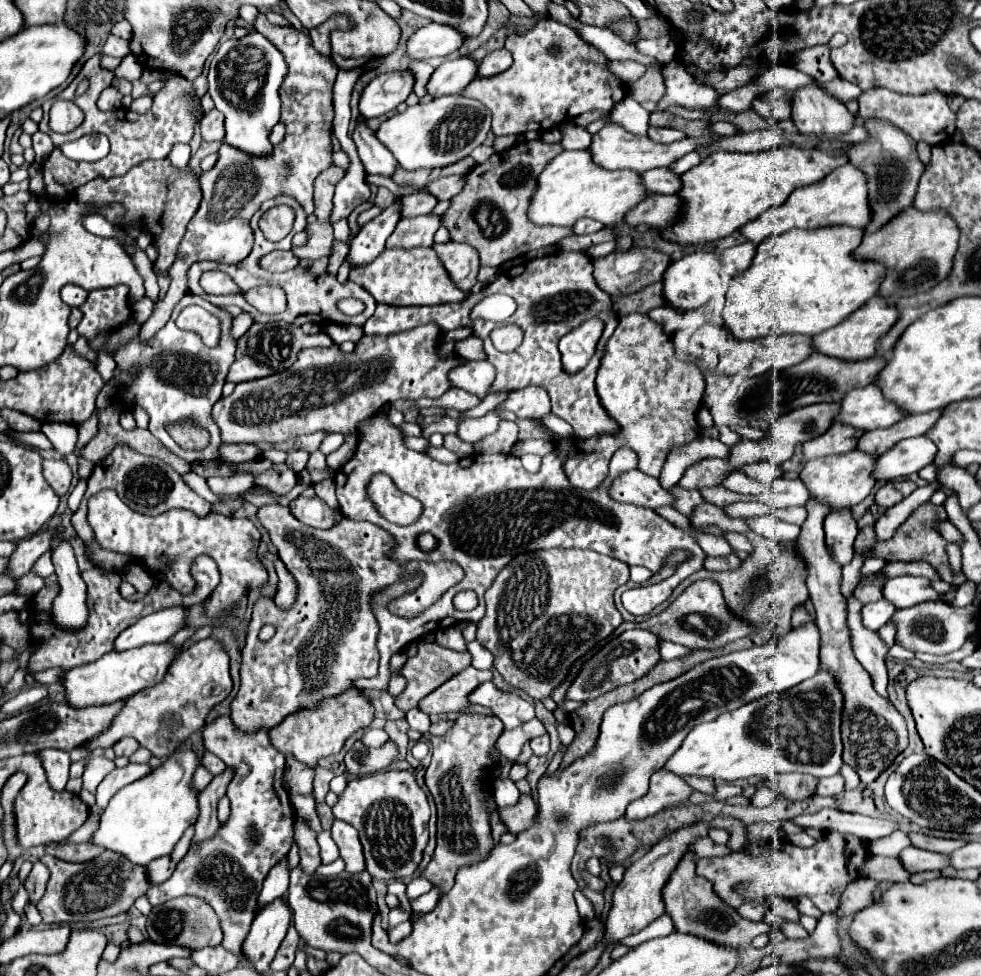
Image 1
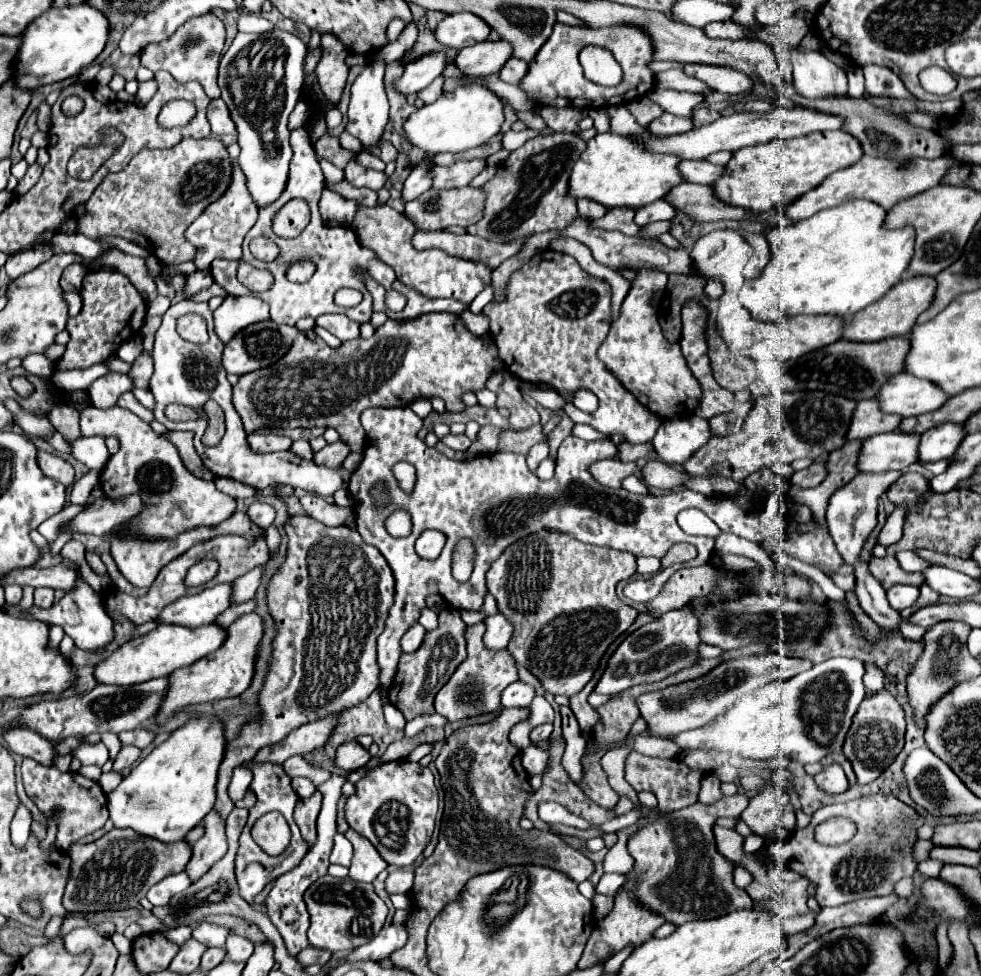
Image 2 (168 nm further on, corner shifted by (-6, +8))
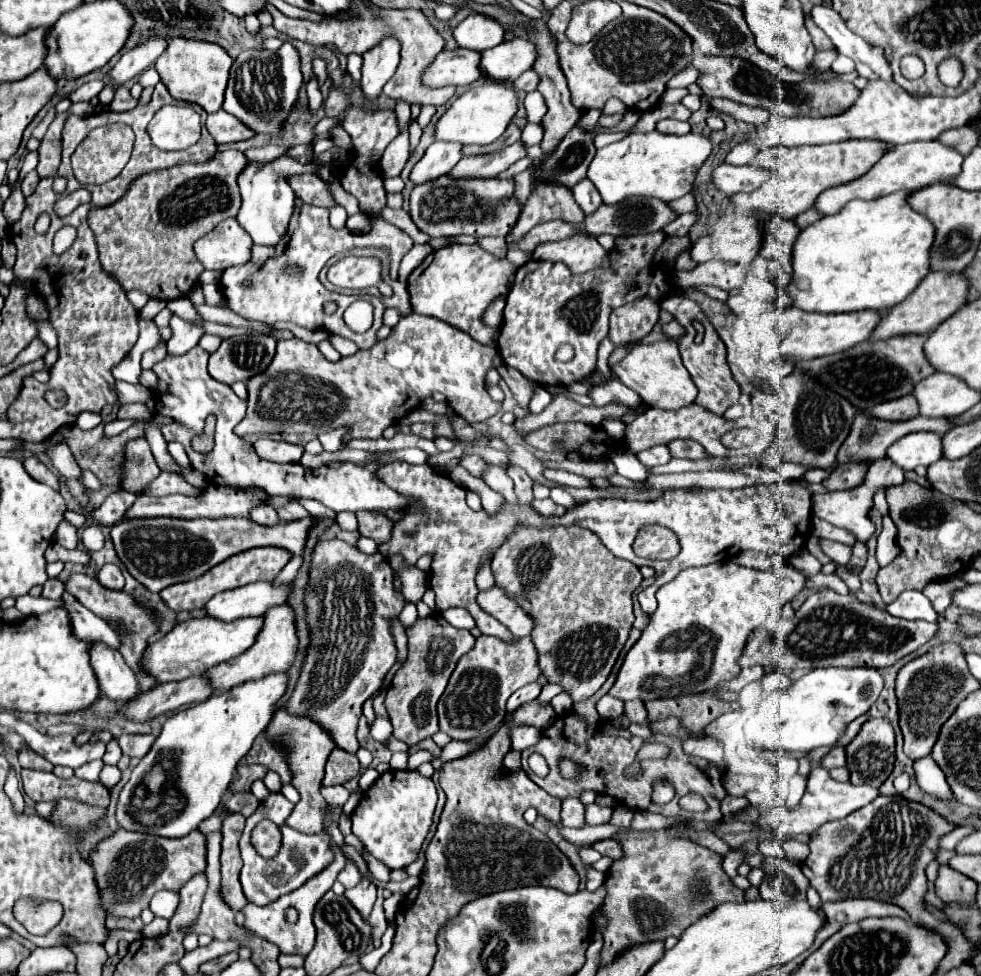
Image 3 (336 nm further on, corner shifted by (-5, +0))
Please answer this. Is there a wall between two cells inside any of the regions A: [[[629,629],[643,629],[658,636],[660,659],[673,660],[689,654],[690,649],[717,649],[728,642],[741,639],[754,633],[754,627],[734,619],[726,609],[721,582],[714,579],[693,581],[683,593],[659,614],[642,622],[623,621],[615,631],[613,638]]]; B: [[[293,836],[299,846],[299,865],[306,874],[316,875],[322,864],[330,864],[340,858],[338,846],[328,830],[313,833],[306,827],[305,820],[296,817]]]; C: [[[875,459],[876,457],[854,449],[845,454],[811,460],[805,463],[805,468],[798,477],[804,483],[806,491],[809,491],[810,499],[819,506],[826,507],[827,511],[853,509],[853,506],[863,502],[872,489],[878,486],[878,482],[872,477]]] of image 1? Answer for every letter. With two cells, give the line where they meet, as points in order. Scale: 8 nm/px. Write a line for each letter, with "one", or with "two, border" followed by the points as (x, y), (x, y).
A: two, border (660, 639), (673, 641), (689, 649)
B: two, border (318, 833), (315, 838), (320, 860), (323, 863)
C: one

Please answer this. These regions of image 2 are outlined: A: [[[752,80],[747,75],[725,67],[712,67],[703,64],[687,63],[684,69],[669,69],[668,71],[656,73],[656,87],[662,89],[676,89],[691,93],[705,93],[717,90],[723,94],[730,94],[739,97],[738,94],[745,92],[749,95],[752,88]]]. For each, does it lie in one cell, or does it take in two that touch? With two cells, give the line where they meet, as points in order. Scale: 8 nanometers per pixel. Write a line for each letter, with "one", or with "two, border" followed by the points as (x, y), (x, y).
A: two, border (683, 69), (687, 75), (704, 81), (712, 90)

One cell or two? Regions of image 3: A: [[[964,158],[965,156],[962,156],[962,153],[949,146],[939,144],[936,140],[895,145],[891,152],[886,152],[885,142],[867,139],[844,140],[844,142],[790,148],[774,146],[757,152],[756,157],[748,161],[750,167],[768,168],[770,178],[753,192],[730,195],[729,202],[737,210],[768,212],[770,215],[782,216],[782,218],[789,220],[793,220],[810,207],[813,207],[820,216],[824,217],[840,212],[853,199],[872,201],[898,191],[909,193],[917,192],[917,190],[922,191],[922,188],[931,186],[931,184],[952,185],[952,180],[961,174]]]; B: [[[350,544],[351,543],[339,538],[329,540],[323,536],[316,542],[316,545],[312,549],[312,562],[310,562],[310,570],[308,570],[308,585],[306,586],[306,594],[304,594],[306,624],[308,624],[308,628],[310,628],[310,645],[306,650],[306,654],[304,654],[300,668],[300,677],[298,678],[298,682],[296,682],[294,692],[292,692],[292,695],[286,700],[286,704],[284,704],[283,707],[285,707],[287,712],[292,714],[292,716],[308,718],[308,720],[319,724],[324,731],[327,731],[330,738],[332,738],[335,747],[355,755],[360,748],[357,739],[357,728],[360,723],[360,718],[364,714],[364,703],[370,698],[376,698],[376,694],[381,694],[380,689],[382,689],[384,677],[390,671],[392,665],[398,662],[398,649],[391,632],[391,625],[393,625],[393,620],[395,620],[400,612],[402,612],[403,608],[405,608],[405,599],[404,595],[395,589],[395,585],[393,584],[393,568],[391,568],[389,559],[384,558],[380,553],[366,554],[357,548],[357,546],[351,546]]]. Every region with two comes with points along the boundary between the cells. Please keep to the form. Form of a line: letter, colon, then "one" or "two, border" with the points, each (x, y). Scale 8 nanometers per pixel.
A: two, border (886, 152), (863, 174), (824, 190), (813, 201), (813, 206)
B: one

